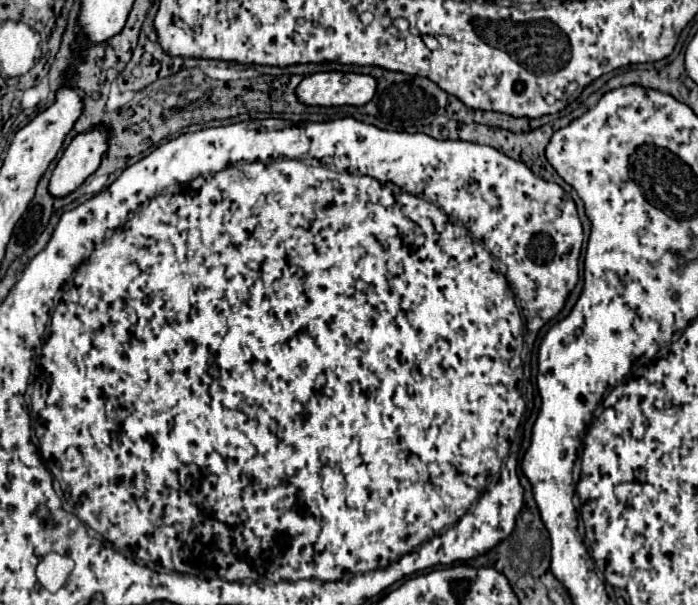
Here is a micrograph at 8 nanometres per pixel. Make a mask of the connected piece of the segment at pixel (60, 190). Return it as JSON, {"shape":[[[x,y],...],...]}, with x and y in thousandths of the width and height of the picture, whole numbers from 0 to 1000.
{"shape":[[[148,208],[130,212],[122,221],[110,221],[76,281],[70,321],[90,327],[102,321],[110,307],[116,307],[122,294],[142,278],[145,258],[150,255],[153,241],[156,215]]]}

